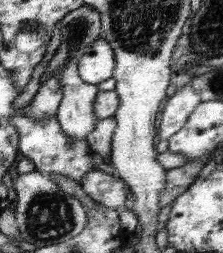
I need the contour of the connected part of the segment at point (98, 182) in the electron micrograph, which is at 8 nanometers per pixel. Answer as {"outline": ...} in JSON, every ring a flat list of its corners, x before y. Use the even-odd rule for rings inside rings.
{"outline":[[96,168,92,169,80,182,87,195,97,204,121,210,130,189,116,175,110,175]]}

